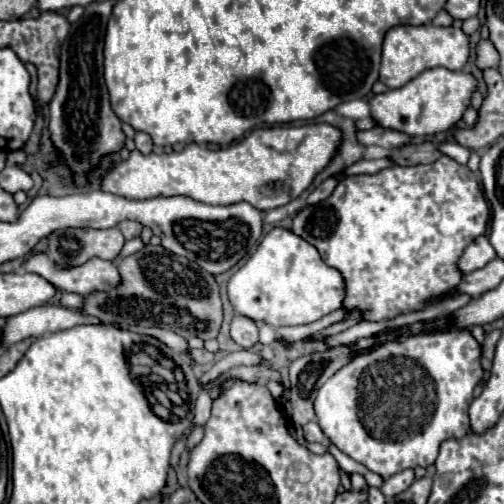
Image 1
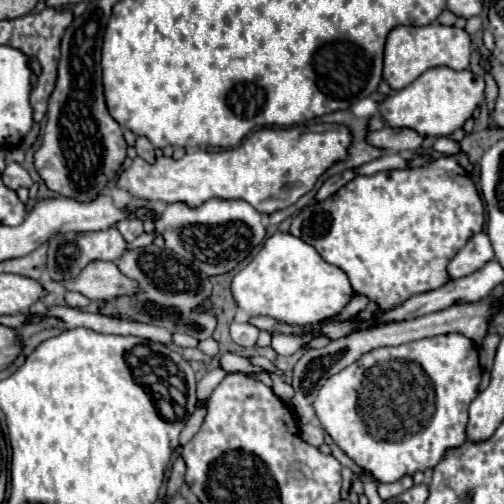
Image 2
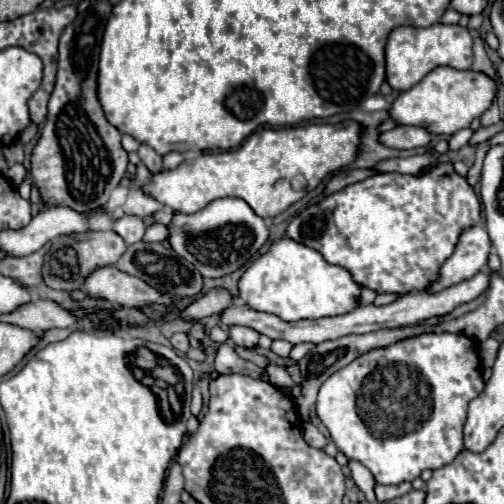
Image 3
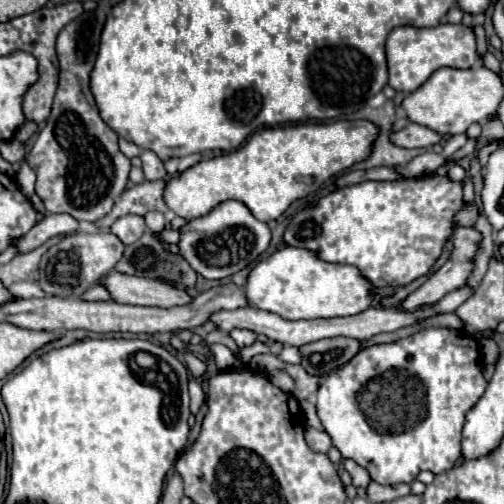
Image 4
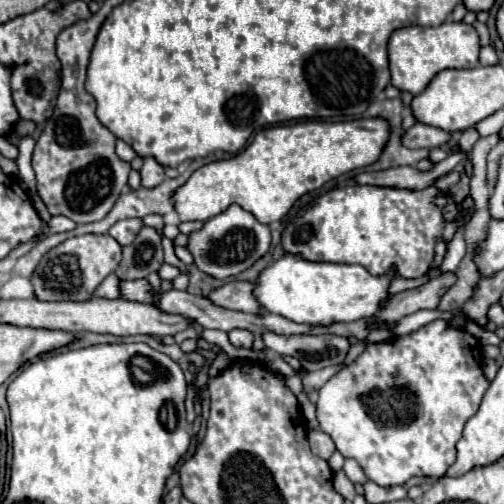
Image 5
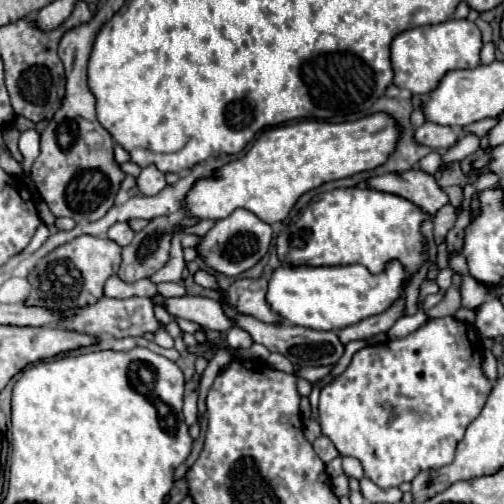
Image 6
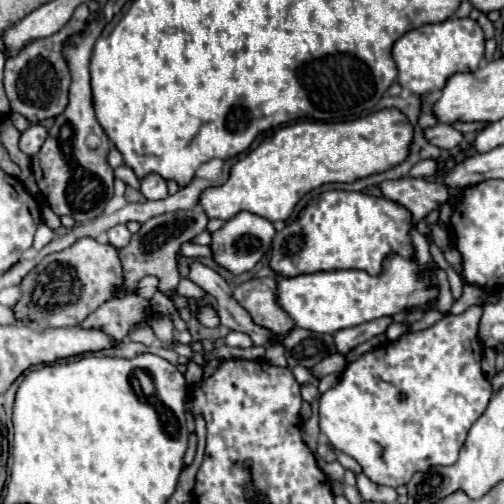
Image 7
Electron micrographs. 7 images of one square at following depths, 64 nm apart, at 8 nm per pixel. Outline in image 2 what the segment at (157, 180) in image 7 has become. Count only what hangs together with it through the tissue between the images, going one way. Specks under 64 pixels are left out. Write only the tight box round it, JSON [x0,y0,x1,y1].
[136,136,154,162]

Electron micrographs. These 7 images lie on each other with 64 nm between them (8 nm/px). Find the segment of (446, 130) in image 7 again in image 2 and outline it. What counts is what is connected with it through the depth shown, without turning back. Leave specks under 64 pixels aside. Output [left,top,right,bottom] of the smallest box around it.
[366,126,424,152]

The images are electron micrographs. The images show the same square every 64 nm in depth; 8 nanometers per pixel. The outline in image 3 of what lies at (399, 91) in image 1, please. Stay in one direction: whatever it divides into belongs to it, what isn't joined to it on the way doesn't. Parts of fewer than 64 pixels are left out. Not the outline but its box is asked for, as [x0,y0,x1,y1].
[388,66,494,136]

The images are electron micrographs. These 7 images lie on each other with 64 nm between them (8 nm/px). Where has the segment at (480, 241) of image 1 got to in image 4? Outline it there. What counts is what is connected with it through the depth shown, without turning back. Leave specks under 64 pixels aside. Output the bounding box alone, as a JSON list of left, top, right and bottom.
[404,226,482,310]

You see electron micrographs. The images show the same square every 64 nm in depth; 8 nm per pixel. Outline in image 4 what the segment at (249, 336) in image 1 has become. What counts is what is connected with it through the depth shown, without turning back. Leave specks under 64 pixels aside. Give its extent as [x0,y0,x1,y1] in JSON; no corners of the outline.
[230,328,256,348]

